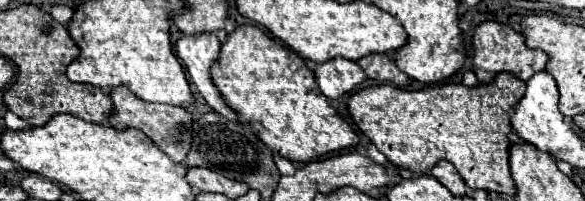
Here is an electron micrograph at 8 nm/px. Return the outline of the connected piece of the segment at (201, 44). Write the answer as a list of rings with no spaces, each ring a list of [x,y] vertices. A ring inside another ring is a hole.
[[[195,33],[195,35],[183,35],[175,43],[175,55],[183,61],[187,73],[191,75],[191,81],[203,95],[203,99],[213,107],[213,111],[221,113],[223,117],[237,121],[237,115],[223,103],[221,95],[211,85],[209,67],[217,59],[219,53],[219,39],[215,33]]]

